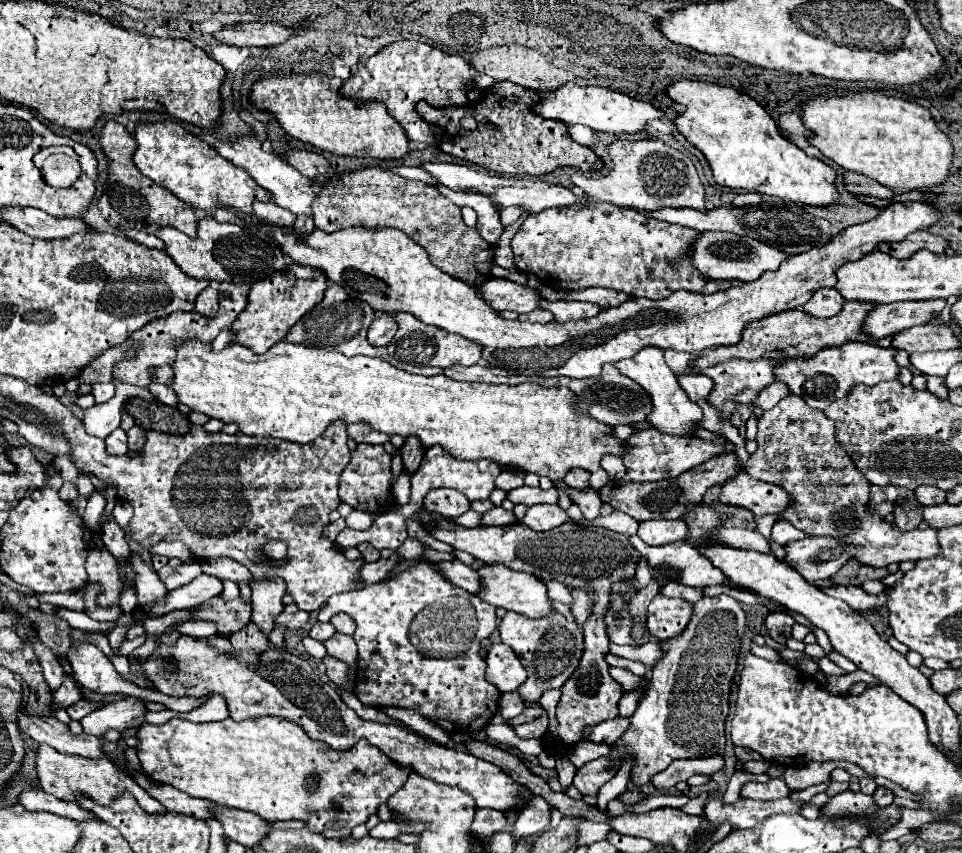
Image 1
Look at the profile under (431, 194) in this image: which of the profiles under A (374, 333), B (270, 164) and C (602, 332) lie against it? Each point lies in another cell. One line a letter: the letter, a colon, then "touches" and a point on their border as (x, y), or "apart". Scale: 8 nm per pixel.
A: apart
B: touches (314, 200)
C: touches (410, 239)

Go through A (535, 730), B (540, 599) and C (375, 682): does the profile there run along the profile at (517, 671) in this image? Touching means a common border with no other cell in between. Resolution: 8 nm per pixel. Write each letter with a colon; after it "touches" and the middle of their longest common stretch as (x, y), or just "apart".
A: apart
B: apart
C: touches (488, 680)

